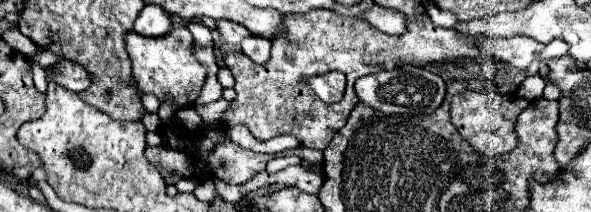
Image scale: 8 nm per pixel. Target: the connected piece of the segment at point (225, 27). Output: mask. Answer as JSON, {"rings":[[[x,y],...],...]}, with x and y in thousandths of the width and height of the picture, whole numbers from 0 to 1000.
{"rings":[[[367,94],[367,160],[384,198],[384,208],[394,208],[394,217],[404,217],[404,198],[421,170],[418,132],[411,132],[408,113],[398,113],[391,94]]]}

